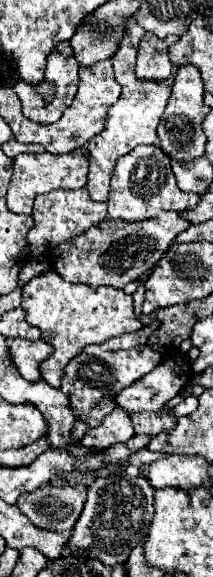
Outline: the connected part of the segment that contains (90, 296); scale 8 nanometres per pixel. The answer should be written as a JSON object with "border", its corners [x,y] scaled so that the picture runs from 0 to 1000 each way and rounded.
{"border":[[[216,471],[122,489],[103,499],[94,530],[122,541],[122,555],[188,568],[197,589],[254,600],[235,620],[188,631],[197,655],[254,672],[282,672],[282,655],[310,631],[347,617],[366,617],[413,596],[460,596],[563,579],[648,575],[667,568],[667,558],[629,548],[620,537],[620,513],[516,496],[329,492],[291,485],[263,471]]]}

